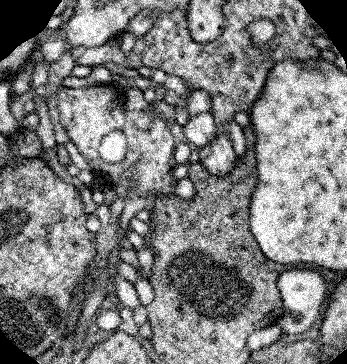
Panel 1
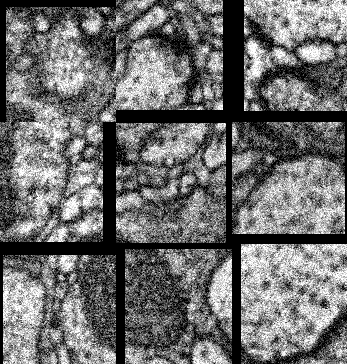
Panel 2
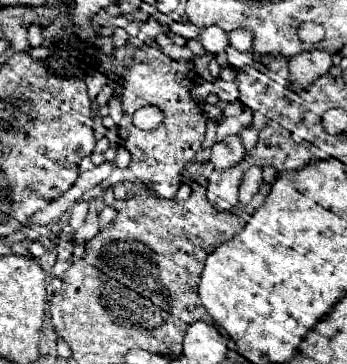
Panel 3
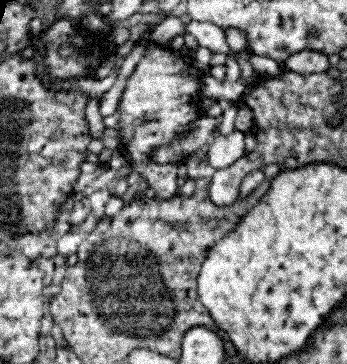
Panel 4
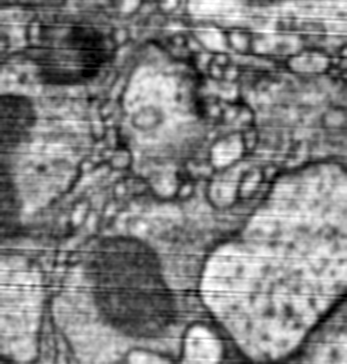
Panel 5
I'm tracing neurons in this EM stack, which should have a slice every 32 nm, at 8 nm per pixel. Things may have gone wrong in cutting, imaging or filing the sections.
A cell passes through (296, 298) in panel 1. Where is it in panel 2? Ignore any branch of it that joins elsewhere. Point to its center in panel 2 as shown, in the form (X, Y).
(210, 360)

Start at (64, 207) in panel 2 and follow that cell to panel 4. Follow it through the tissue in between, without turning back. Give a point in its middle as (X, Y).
(83, 209)

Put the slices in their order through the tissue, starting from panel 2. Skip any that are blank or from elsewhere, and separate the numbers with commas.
2, 4, 5, 3, 1

